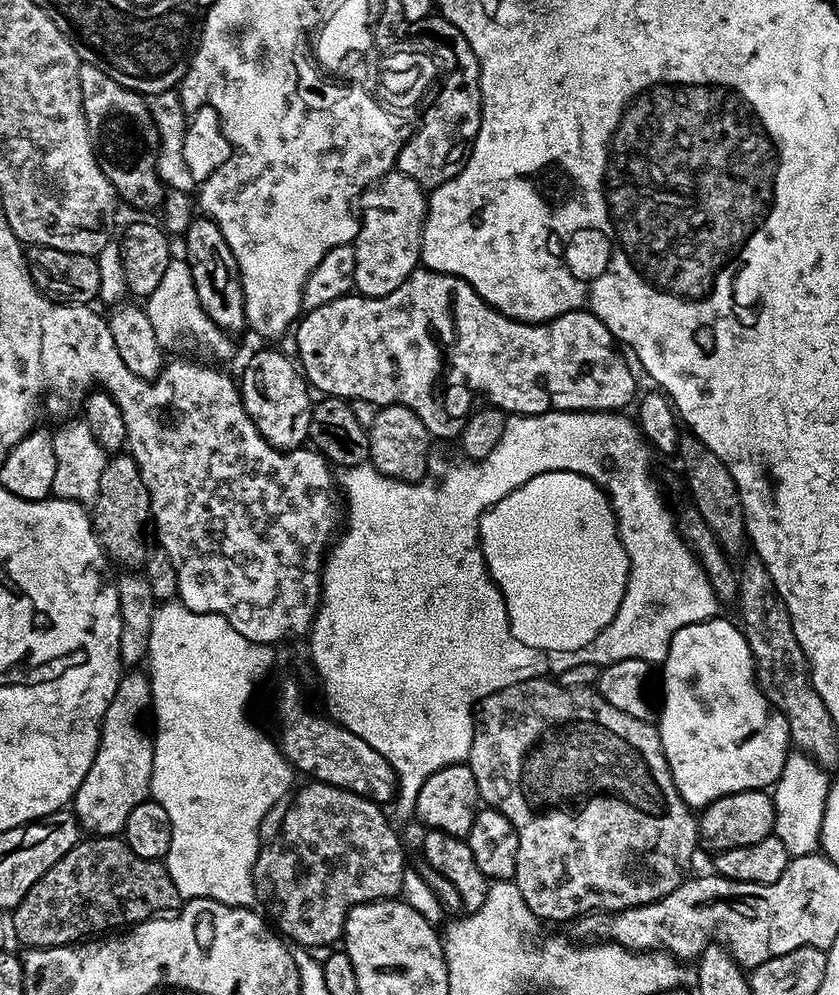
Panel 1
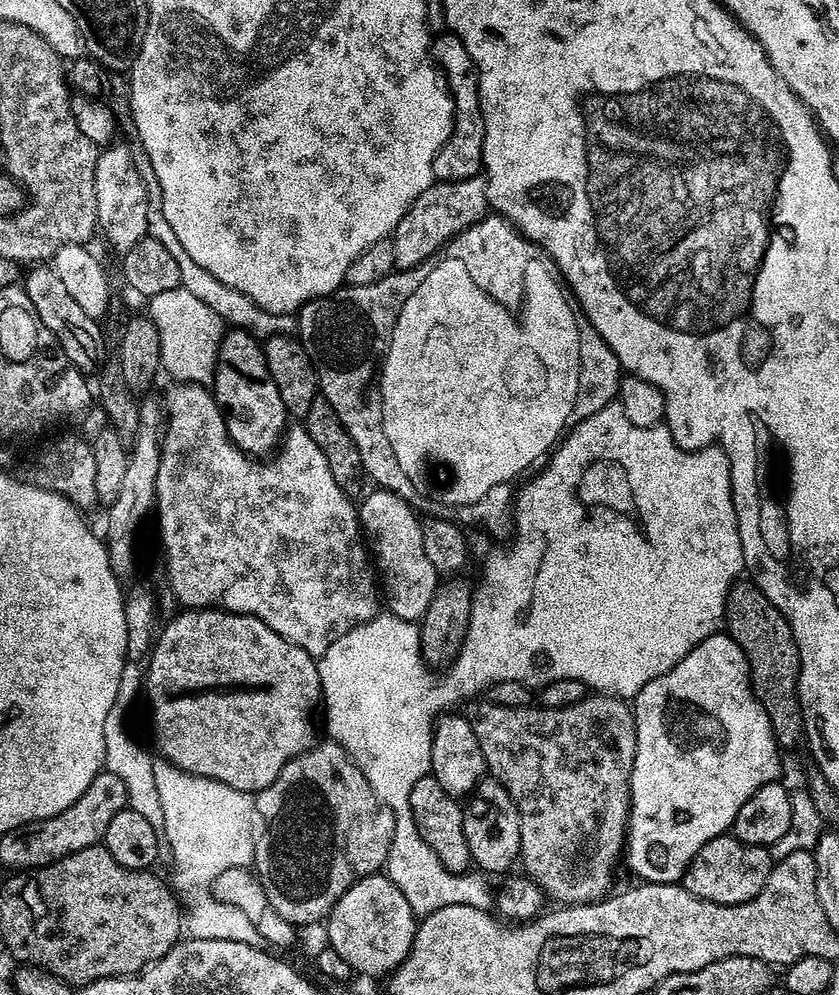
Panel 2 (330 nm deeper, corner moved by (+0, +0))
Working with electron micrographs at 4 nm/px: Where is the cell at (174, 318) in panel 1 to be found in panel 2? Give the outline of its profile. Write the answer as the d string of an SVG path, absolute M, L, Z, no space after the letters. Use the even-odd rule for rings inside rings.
M182 287L154 295L148 304L148 314L158 326L159 337L162 340L160 360L163 371L181 383L211 383L216 371L217 354L220 353L220 344L226 331L225 322Z

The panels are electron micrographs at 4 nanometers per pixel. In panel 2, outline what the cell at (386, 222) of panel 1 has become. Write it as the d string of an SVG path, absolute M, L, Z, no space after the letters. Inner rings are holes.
M483 175L451 182L433 182L408 208L408 213L392 232L390 239L397 269L418 267L431 259L463 228L477 224L489 215L487 185L488 181Z

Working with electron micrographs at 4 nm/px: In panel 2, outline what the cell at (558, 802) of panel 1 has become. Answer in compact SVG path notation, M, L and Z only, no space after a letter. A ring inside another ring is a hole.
M588 694L574 706L565 708L542 708L529 706L515 708L500 706L487 698L477 699L469 703L466 715L474 734L478 734L478 746L482 746L484 767L510 794L520 819L520 860L524 864L523 871L532 883L540 887L541 893L552 900L560 900L561 905L595 904L605 899L613 891L612 875L616 872L616 863L621 863L628 834L628 812L632 809L632 767L636 765L636 718L633 709L625 701L603 694Z

